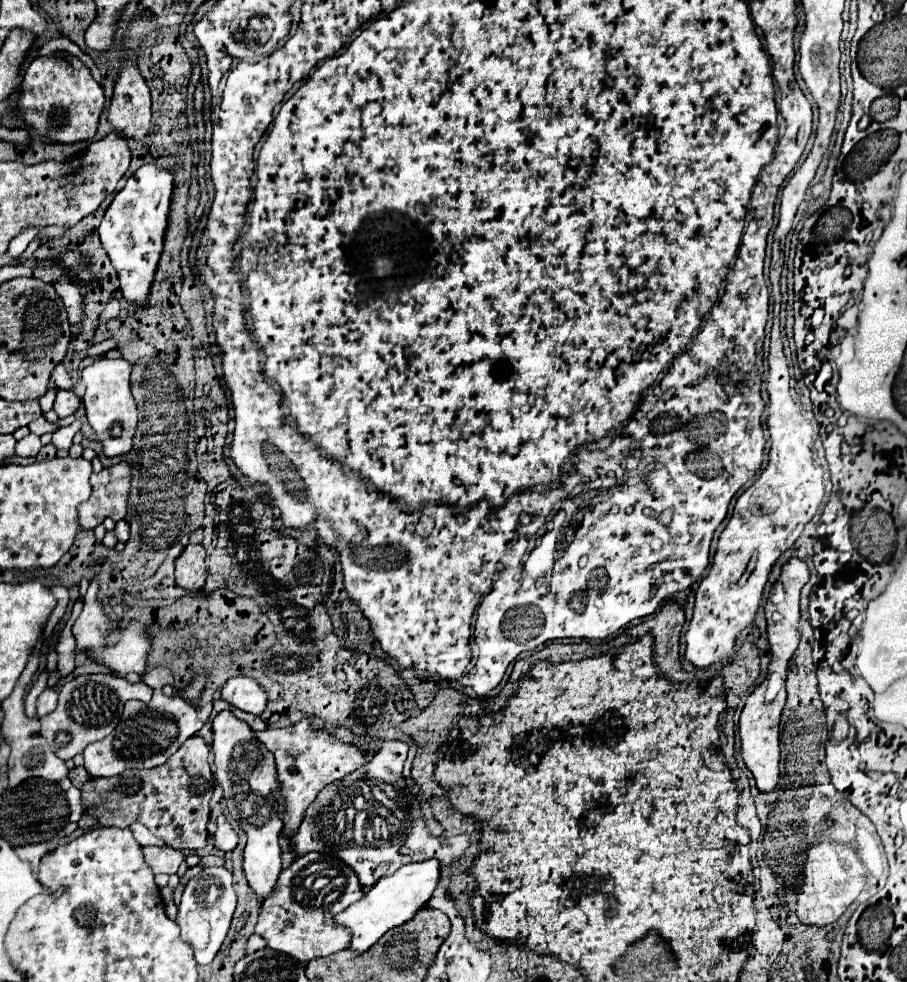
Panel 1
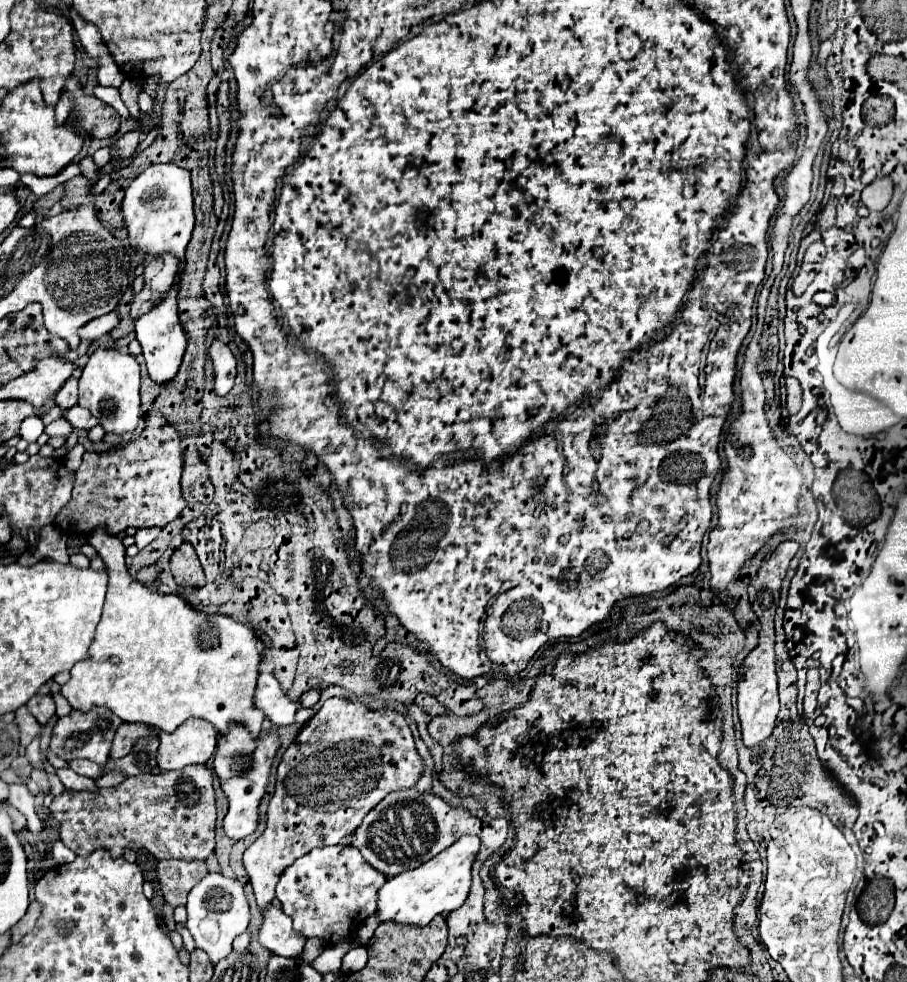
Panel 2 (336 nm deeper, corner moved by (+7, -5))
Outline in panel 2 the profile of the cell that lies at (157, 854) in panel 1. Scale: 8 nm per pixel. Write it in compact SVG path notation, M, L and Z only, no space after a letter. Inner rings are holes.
M181 859L159 861L157 877L165 901L171 907L187 905L189 889L193 889L193 885L197 885L197 881L201 881L207 873L209 871L203 861L181 861Z

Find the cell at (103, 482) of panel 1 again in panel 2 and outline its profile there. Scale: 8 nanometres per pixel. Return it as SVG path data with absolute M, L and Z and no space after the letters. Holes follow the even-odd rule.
M151 411L147 427L127 445L107 451L83 455L83 463L75 473L73 499L55 517L57 527L65 533L89 535L97 527L105 527L111 535L127 527L165 527L185 509L181 495L183 449L179 431L161 415Z

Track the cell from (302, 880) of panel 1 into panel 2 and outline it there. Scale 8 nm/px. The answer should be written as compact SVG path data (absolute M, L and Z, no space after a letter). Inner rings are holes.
M351 845L317 847L299 857L277 885L277 899L285 915L293 919L293 929L307 939L319 937L331 945L353 935L363 921L377 911L377 891L387 877L373 869L359 849Z

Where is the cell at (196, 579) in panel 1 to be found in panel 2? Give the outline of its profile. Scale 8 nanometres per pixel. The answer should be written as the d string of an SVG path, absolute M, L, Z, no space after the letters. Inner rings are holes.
M187 541L179 549L175 549L175 553L171 555L171 573L177 585L191 585L191 587L205 585L205 575L197 559L197 553L193 545Z

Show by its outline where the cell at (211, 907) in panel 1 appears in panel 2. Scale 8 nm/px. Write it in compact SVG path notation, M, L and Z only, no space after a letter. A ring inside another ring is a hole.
M209 873L203 881L199 881L191 889L187 901L187 917L189 917L187 929L193 935L197 947L209 955L211 963L219 963L223 957L227 957L233 951L231 949L233 939L241 935L251 921L249 903L245 899L243 885L237 879L223 877L221 873Z

